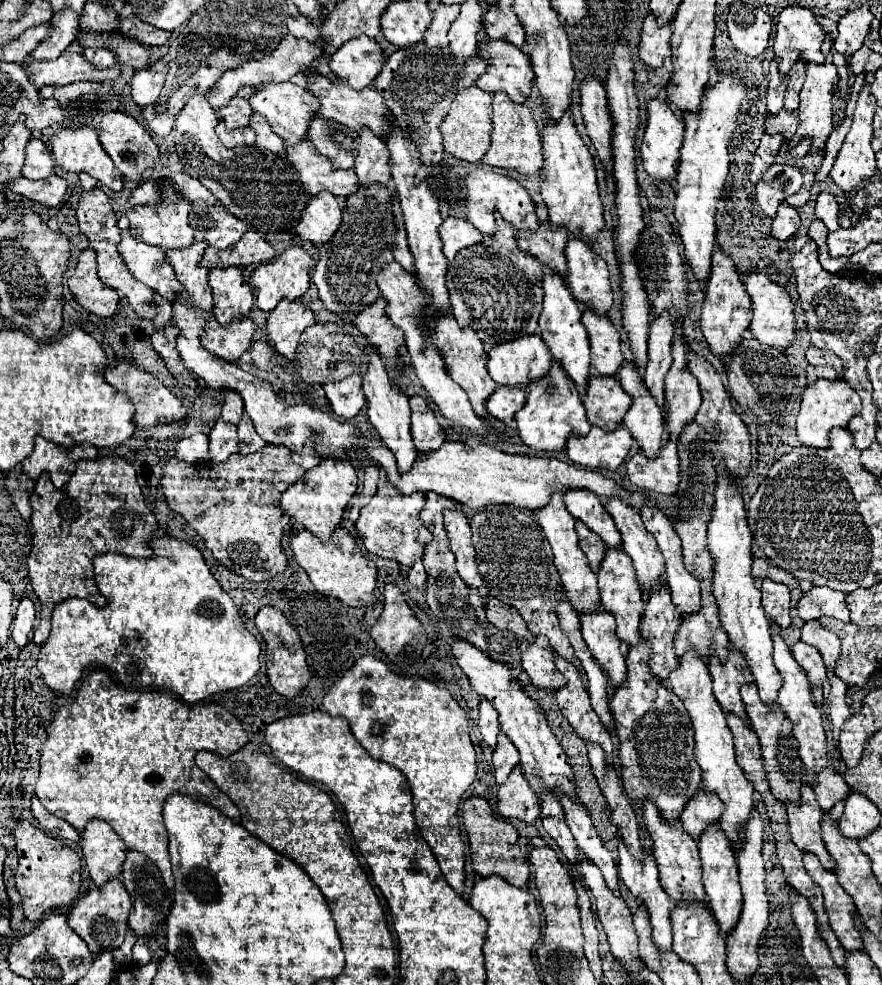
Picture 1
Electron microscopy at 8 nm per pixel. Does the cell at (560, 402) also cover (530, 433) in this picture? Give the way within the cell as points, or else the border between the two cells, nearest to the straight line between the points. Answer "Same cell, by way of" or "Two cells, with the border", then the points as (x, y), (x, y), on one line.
Same cell, by way of (545, 414)

